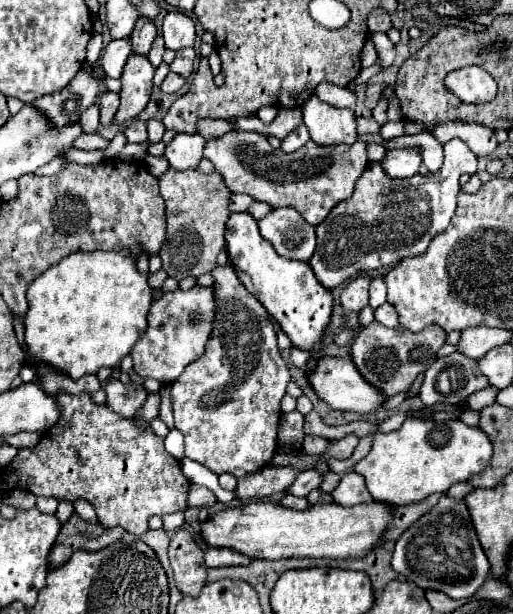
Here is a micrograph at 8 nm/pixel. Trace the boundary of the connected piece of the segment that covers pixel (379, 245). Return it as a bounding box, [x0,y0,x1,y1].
[308,140,478,290]

